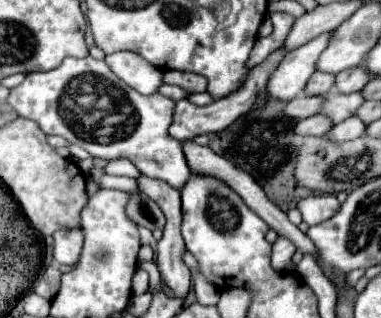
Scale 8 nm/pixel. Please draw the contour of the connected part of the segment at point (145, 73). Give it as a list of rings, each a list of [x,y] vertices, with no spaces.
[[[120,51],[106,55],[106,65],[138,93],[150,95],[156,93],[156,89],[162,85],[162,71],[154,69],[154,65],[138,57],[138,53]]]

